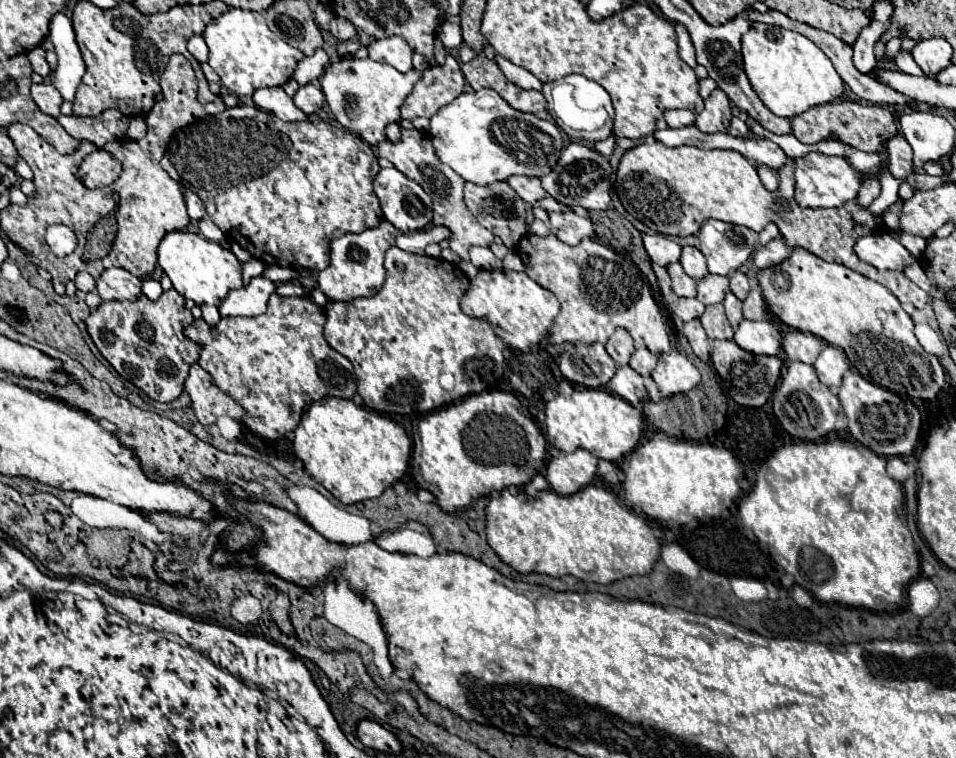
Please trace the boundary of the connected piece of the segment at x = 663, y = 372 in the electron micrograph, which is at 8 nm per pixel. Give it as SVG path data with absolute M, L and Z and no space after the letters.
M667 351L659 355L659 363L651 373L663 397L671 397L675 393L685 393L699 385L701 373L697 367L685 357L681 351Z

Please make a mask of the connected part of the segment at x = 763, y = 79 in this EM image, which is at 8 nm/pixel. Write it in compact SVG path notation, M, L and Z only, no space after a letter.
M755 23L755 27L751 27L751 31L747 31L747 35L743 35L743 69L749 77L755 93L763 101L763 105L777 117L791 119L795 115L805 113L809 107L827 105L843 95L843 79L837 75L831 59L807 37L803 37L795 31L783 29L779 25Z

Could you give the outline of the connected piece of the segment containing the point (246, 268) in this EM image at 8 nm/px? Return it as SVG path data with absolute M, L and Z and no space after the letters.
M249 261L249 263L243 263L243 285L247 285L253 277L261 275L263 273L263 263L259 261Z

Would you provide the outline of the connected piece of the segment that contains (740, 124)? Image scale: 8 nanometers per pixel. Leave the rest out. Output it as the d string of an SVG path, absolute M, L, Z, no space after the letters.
M733 117L733 119L731 119L729 133L731 133L733 137L747 137L747 135L749 135L749 127L747 127L747 123L745 123L743 119Z

